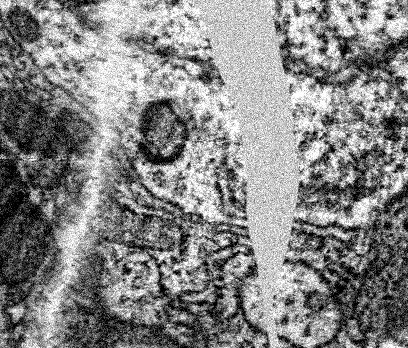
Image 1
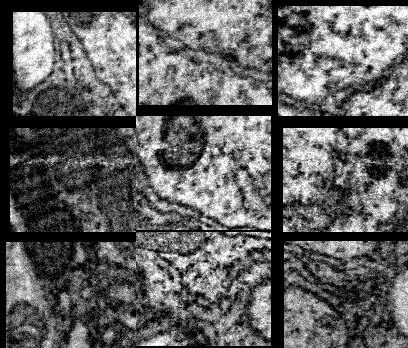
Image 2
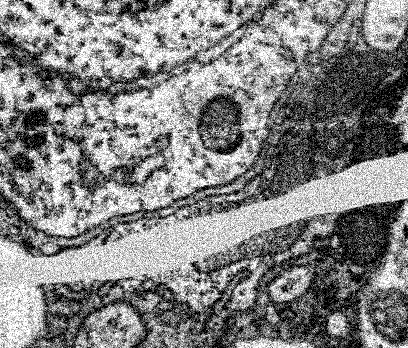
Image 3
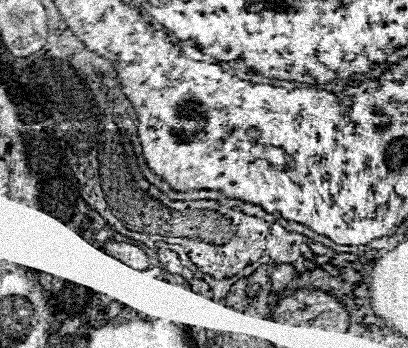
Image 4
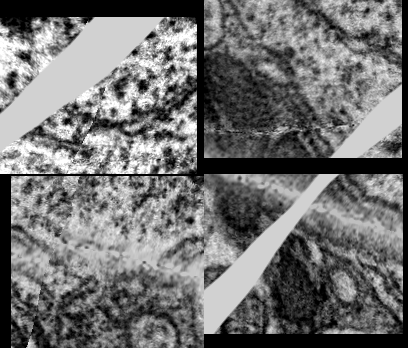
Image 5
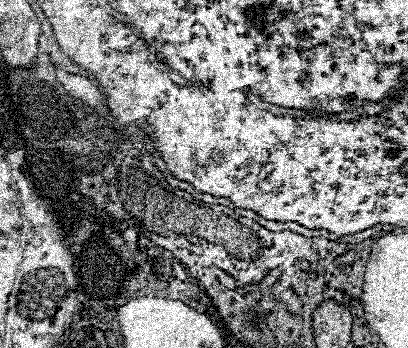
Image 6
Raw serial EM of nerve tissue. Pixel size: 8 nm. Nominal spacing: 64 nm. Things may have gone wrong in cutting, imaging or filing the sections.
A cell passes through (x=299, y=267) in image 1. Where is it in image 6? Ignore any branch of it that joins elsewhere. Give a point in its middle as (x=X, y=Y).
(x=333, y=325)

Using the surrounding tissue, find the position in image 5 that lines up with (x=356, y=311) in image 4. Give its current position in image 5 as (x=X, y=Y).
(x=183, y=334)

